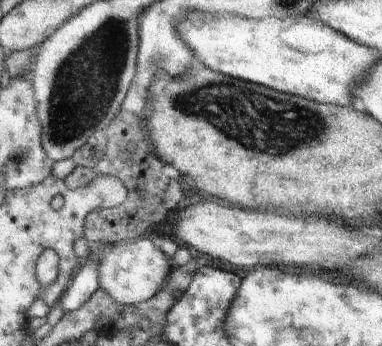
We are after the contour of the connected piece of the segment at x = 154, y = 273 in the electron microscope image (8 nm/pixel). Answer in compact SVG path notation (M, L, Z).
M150 236L139 240L104 242L104 255L100 257L98 269L99 289L120 304L143 303L159 294L160 285L168 277L168 259L150 241Z

